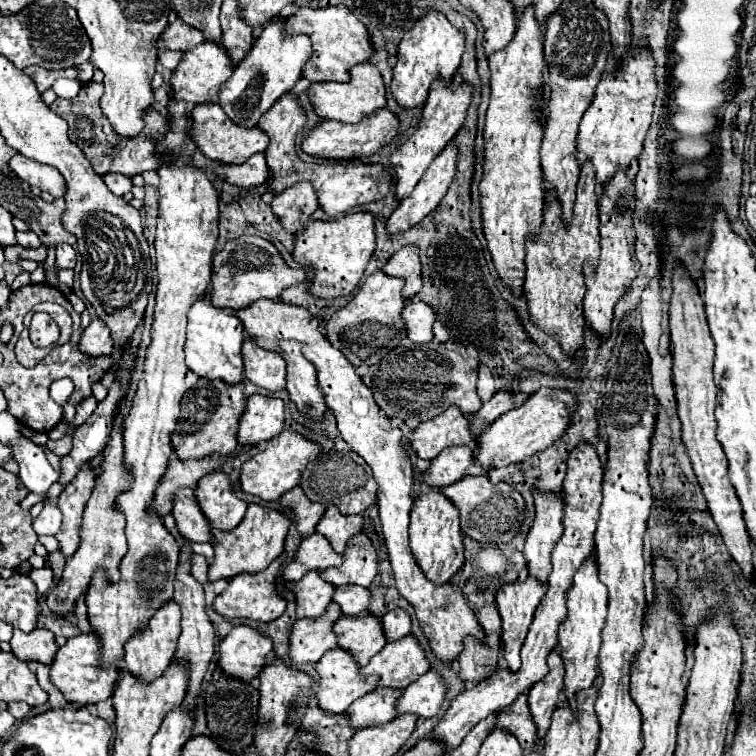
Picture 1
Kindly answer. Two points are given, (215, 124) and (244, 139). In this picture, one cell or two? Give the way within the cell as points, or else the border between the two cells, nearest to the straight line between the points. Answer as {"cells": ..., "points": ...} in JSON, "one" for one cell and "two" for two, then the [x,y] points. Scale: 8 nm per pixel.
{"cells":"one","points":[[230,133]]}

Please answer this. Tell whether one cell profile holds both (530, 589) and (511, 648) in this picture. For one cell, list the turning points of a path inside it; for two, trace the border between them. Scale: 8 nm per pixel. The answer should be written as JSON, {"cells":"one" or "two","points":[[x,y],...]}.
{"cells":"one","points":[[509,641]]}

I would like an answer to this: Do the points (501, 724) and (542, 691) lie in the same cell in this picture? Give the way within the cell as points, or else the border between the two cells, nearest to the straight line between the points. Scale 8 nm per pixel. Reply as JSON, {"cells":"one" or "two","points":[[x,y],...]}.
{"cells":"two","points":[[526,694],[528,702],[528,711],[531,713],[531,718],[533,719],[533,722],[535,722],[536,726],[536,737],[540,738],[541,740]]}

